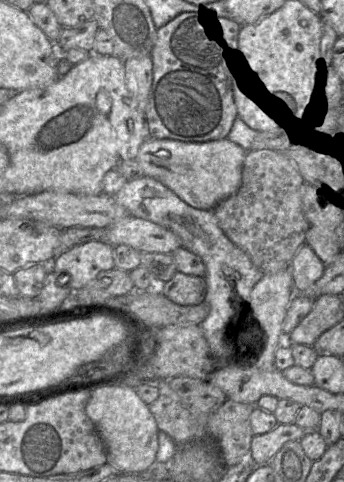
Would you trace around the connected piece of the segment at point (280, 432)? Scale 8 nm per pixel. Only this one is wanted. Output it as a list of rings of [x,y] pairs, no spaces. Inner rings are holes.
[[[293,424],[278,426],[262,435],[254,435],[251,442],[251,456],[256,465],[269,463],[288,441],[301,440],[309,431]]]

